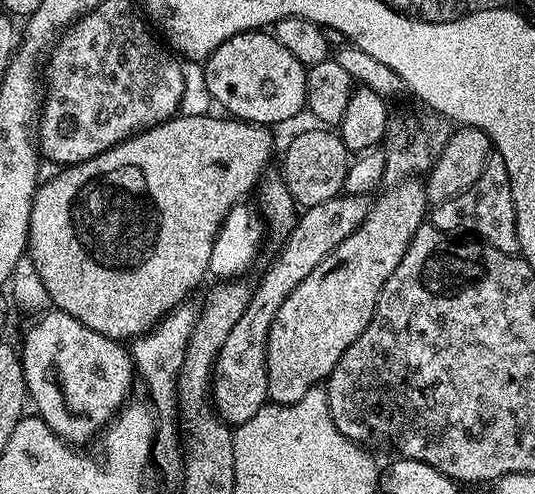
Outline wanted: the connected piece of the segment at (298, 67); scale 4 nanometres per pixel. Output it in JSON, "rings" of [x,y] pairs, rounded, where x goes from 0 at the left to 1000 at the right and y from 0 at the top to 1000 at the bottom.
{"rings":[[[501,63],[441,67],[379,126],[398,206],[443,245],[518,257],[572,221],[574,138]]]}

